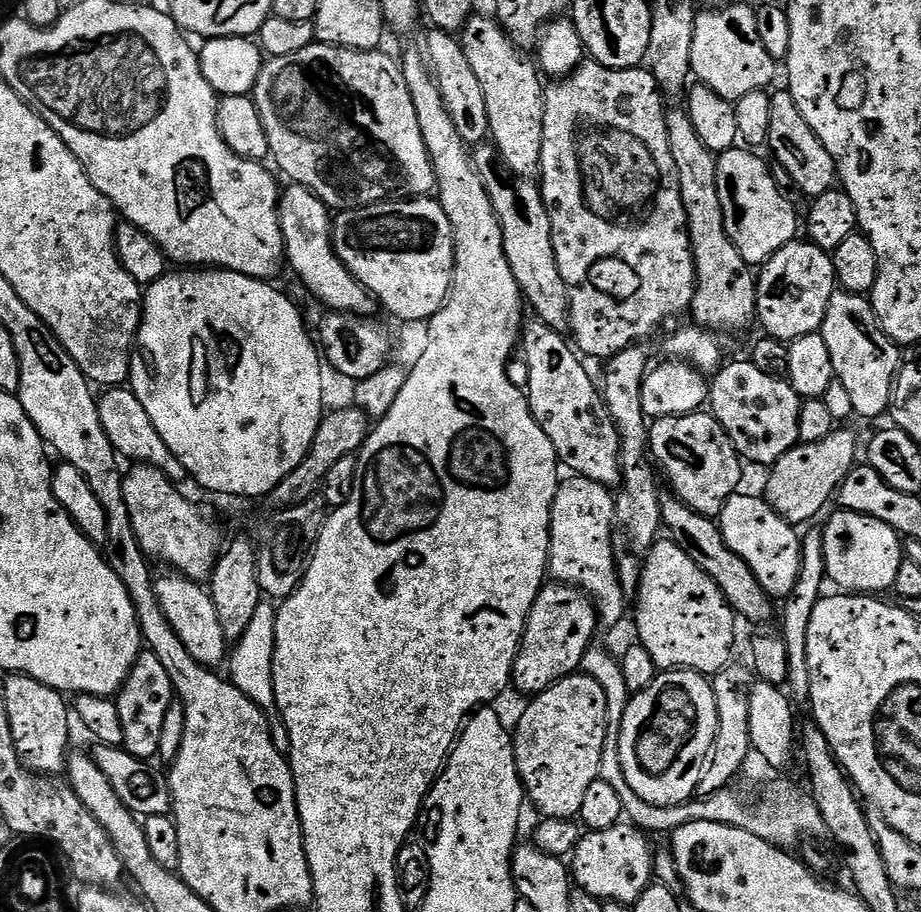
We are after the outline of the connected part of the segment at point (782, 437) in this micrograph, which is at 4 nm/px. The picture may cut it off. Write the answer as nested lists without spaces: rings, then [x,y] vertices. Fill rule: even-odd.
[[[751,360],[727,364],[725,363],[713,375],[709,383],[709,409],[726,430],[727,436],[730,437],[732,445],[743,461],[762,464],[765,468],[771,467],[799,443],[798,422],[802,398],[783,377],[771,378],[762,370],[758,370]]]

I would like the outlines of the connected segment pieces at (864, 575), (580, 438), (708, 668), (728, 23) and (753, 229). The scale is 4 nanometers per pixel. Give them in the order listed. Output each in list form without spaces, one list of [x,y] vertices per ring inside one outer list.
[[[836,510],[836,513],[828,520],[828,525],[822,528],[822,535],[824,538],[824,553],[826,554],[826,570],[828,571],[827,579],[832,580],[837,584],[837,589],[843,590],[848,594],[884,594],[887,590],[895,589],[896,579],[898,578],[898,566],[902,559],[902,538],[897,532],[890,526],[886,526],[886,522],[878,522],[878,518],[870,518],[869,516],[863,516],[857,512],[845,512],[843,510]]]
[[[529,320],[529,324],[527,321],[522,328],[522,352],[524,348],[524,360],[528,363],[526,395],[532,416],[538,426],[546,430],[546,438],[554,442],[556,458],[569,473],[585,476],[605,486],[619,485],[619,430],[609,416],[597,381],[596,384],[592,381],[591,374],[584,369],[585,361],[561,333],[540,320]]]
[[[670,538],[656,541],[646,556],[643,557],[639,591],[634,597],[636,603],[636,632],[639,643],[650,650],[657,669],[687,670],[698,672],[701,676],[713,677],[726,665],[733,663],[734,620],[736,613],[728,605],[718,585]]]
[[[728,4],[713,12],[697,11],[690,62],[692,76],[699,83],[733,102],[746,98],[746,94],[771,89],[778,68],[778,61],[770,58],[770,54],[766,54],[766,46],[762,46],[756,8],[748,4]]]
[[[737,146],[721,152],[716,156],[716,169],[718,170],[718,199],[722,201],[722,218],[726,226],[726,234],[738,246],[738,254],[747,264],[763,266],[769,258],[782,246],[786,246],[791,240],[797,239],[796,212],[792,209],[790,201],[784,197],[782,189],[776,185],[772,172],[759,160],[755,151],[744,146]]]

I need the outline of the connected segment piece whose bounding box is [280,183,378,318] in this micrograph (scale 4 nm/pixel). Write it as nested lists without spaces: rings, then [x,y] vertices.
[[[289,183],[287,187],[280,194],[280,229],[284,235],[287,263],[292,263],[297,278],[325,304],[325,309],[371,317],[378,305],[338,258],[332,245],[333,217],[329,208],[309,188],[293,183]]]

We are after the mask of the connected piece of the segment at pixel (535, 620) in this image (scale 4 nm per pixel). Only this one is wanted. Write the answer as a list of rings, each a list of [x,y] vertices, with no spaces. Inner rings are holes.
[[[545,583],[530,610],[520,649],[512,663],[511,687],[531,698],[557,684],[562,677],[573,675],[583,665],[584,655],[593,647],[592,635],[596,628],[596,606],[587,592],[572,584]]]

